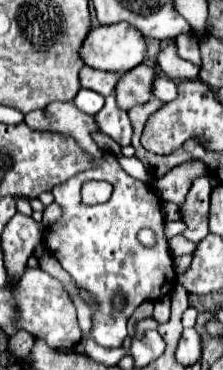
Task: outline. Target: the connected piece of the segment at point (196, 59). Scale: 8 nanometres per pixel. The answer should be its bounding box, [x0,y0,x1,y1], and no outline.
[175,33,201,65]

